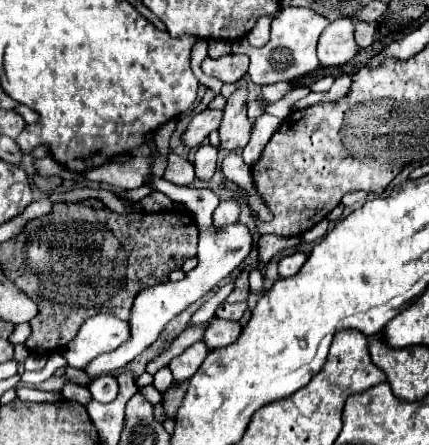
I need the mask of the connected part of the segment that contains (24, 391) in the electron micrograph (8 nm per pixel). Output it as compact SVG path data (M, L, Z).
M16 388L16 398L22 400L22 402L56 402L56 400L62 400L60 392L40 392L40 390L34 390L34 388Z

